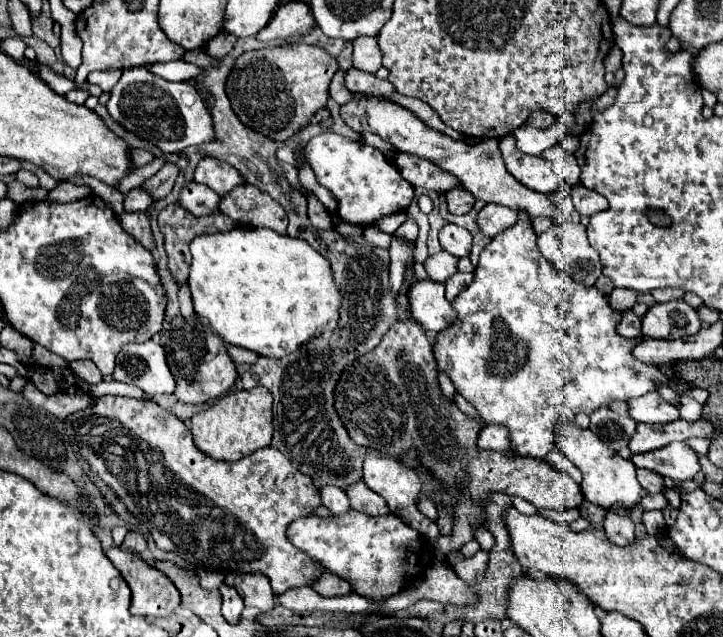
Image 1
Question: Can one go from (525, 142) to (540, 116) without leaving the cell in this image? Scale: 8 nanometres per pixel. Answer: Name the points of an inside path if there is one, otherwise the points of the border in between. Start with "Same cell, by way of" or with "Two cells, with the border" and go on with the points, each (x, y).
Two cells, with the border (526, 124), (530, 125), (531, 127), (534, 127), (535, 129), (543, 130), (550, 127), (552, 125), (552, 122), (555, 122), (556, 120)

